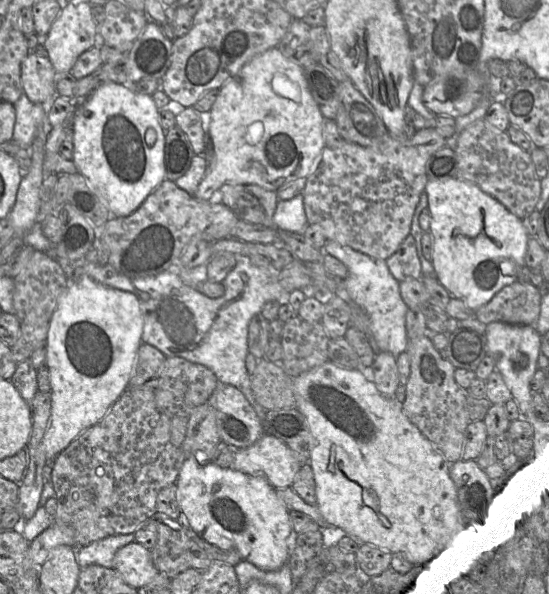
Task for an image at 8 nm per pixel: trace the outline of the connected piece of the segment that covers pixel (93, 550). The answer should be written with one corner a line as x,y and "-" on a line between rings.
134,534
113,535
83,547
76,547
76,562
81,569
90,565
112,568
116,552
134,541

